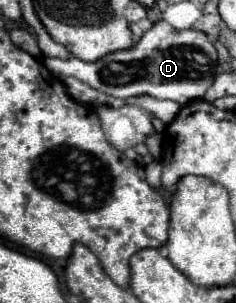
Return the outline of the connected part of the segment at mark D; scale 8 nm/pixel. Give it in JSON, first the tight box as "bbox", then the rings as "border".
{"bbox":[44,21,218,105],"border":[[[158,21],[132,49],[110,53],[94,63],[78,57],[66,61],[46,57],[44,63],[56,77],[76,77],[112,97],[126,99],[132,95],[152,95],[156,99],[172,99],[184,105],[192,99],[202,99],[206,89],[212,85],[218,69],[218,53],[206,33],[196,29],[178,31],[170,23]]]}

